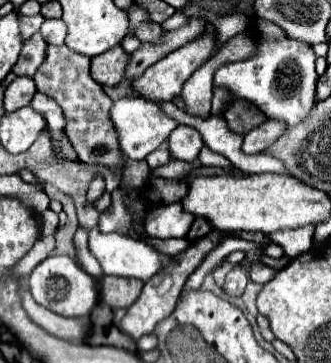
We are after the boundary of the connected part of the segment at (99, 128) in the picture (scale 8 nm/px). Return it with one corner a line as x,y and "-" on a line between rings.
47,45
45,59
33,75
37,91
53,97
67,119
65,135
69,137
73,149
77,151
79,161
105,165
107,169
121,171
123,169
123,153
119,151
117,133
111,121
111,105
113,101
105,95
103,87
95,83
89,75
89,57
69,49
67,45

